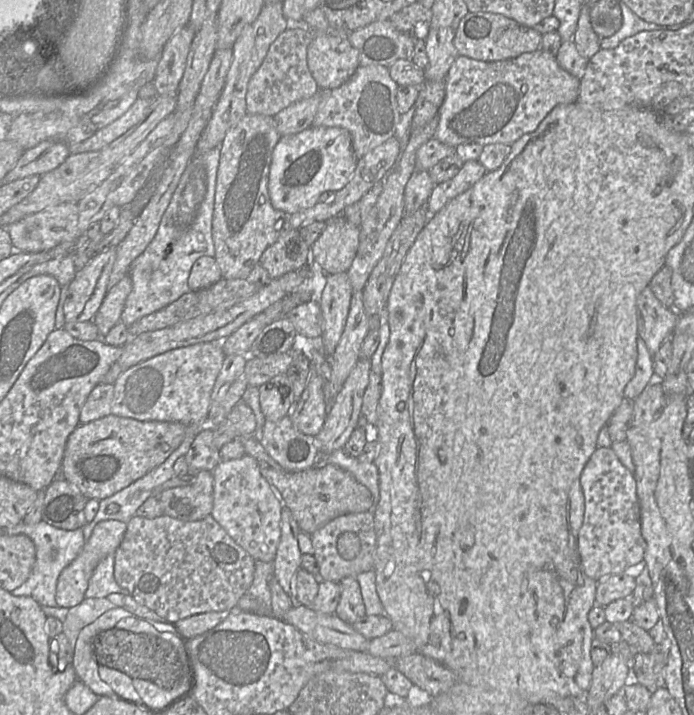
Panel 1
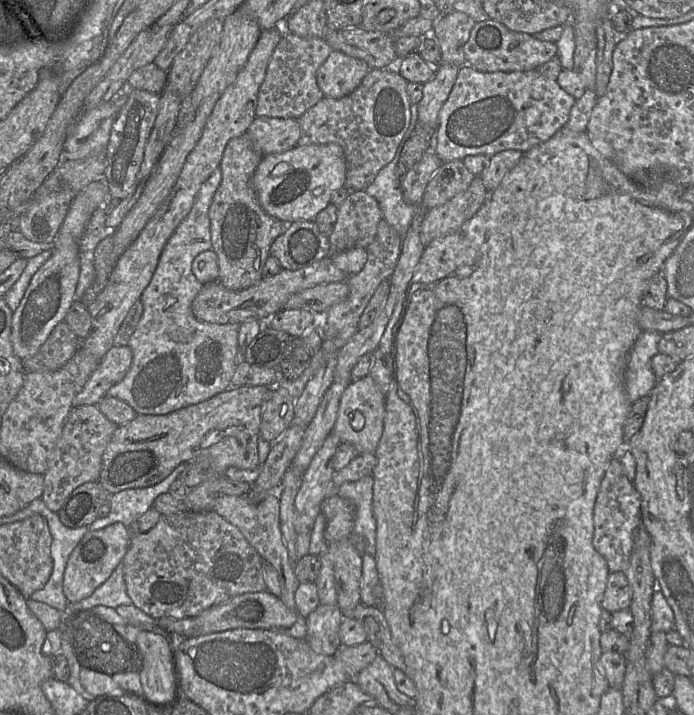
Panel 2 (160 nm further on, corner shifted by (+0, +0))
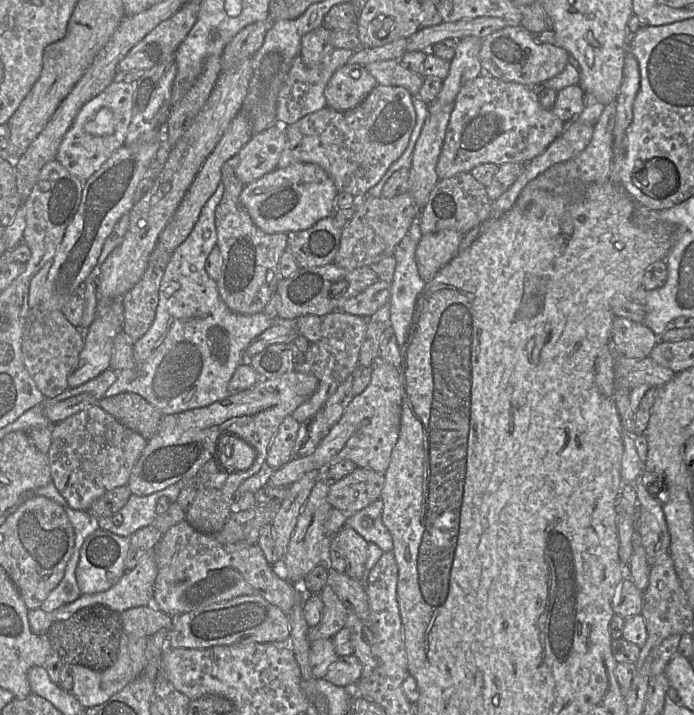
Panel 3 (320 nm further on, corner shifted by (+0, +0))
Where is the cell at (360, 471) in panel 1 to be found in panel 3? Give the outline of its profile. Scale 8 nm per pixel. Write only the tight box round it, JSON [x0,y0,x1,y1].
[346,498,393,552]

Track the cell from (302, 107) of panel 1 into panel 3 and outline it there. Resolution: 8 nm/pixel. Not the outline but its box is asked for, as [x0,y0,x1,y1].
[237,124,286,185]

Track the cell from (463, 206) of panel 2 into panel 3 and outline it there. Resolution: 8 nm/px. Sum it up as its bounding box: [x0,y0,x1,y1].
[416,230,463,282]

